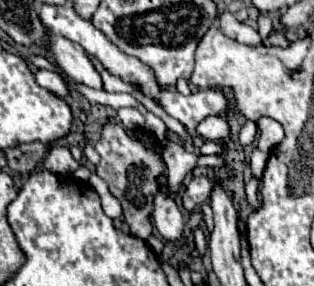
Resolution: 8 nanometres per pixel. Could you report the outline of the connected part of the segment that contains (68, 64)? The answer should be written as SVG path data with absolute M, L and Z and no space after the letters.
M51 35L49 49L57 65L61 65L61 69L71 79L85 83L93 89L103 89L103 79L81 45L75 45L73 41L67 41L65 37L59 37L59 35Z

